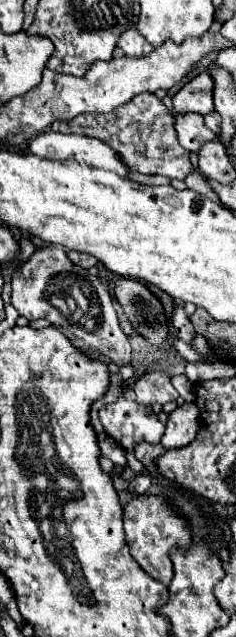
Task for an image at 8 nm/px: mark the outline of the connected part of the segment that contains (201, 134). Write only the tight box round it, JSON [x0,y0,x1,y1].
[175,113,219,151]

